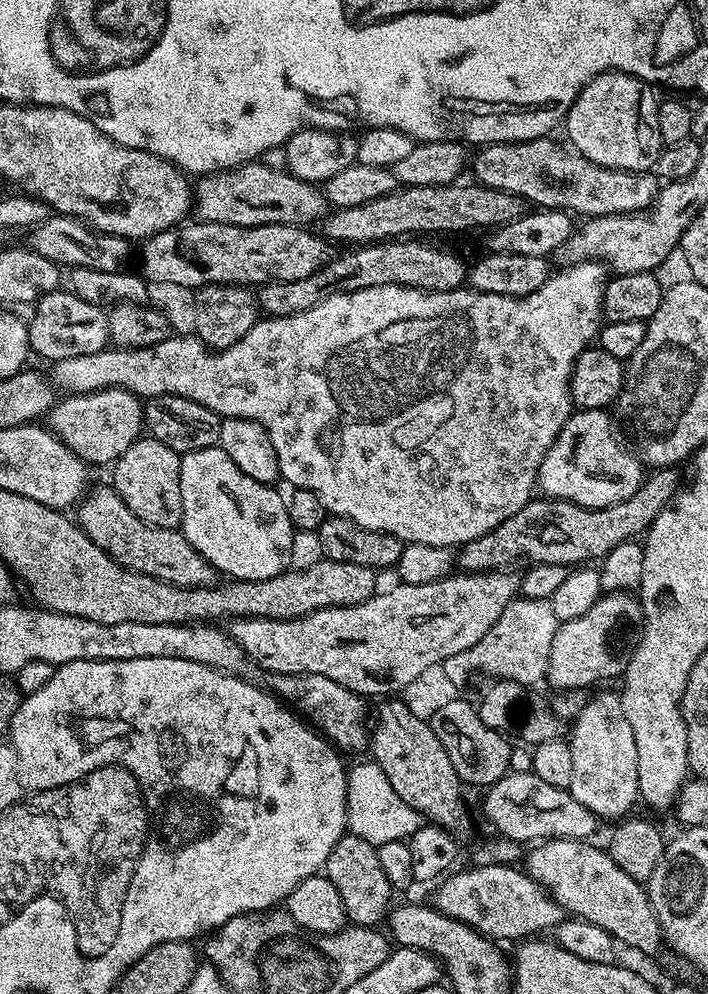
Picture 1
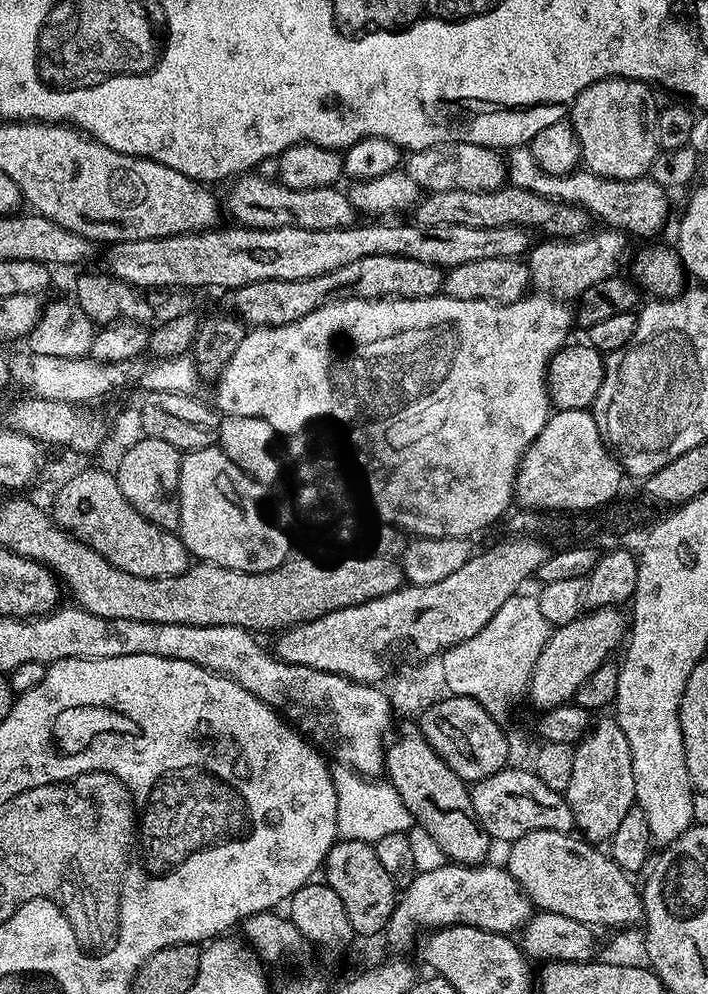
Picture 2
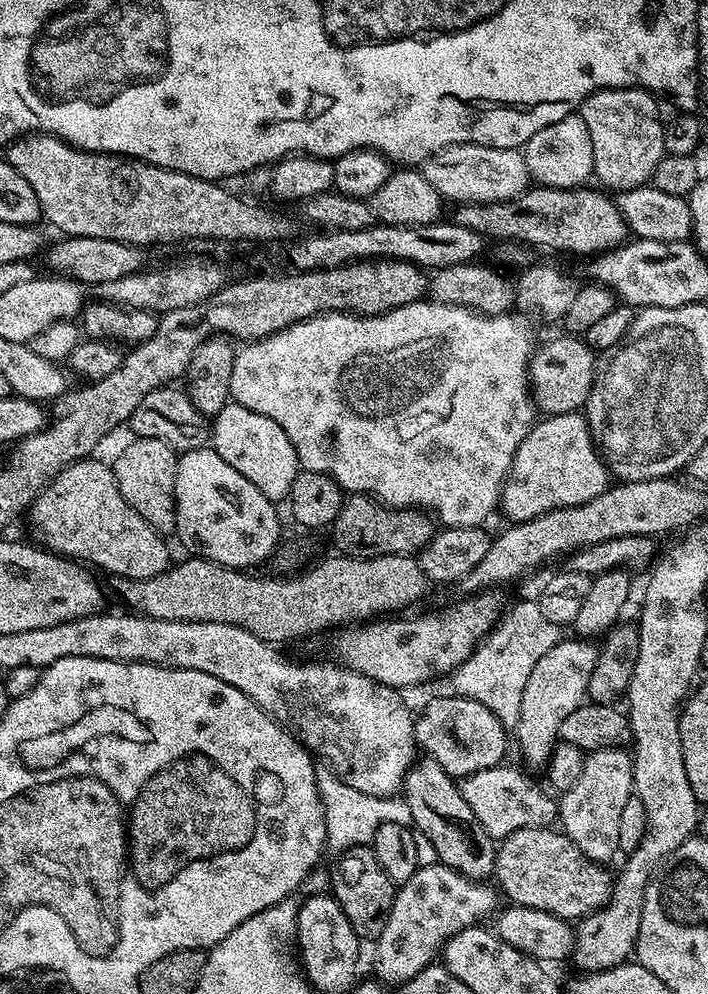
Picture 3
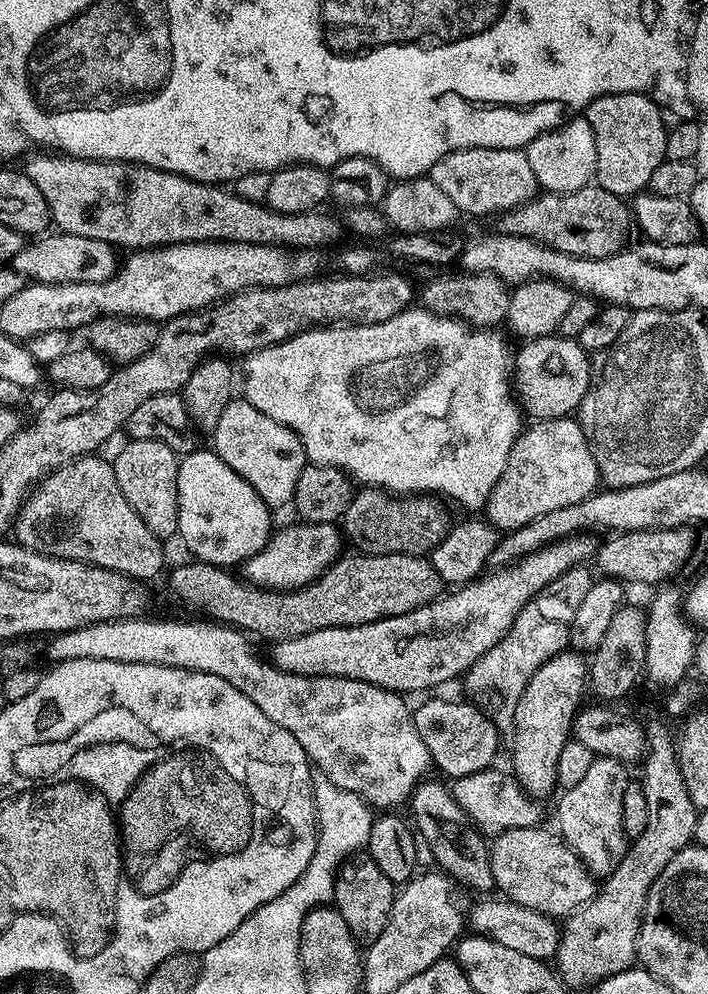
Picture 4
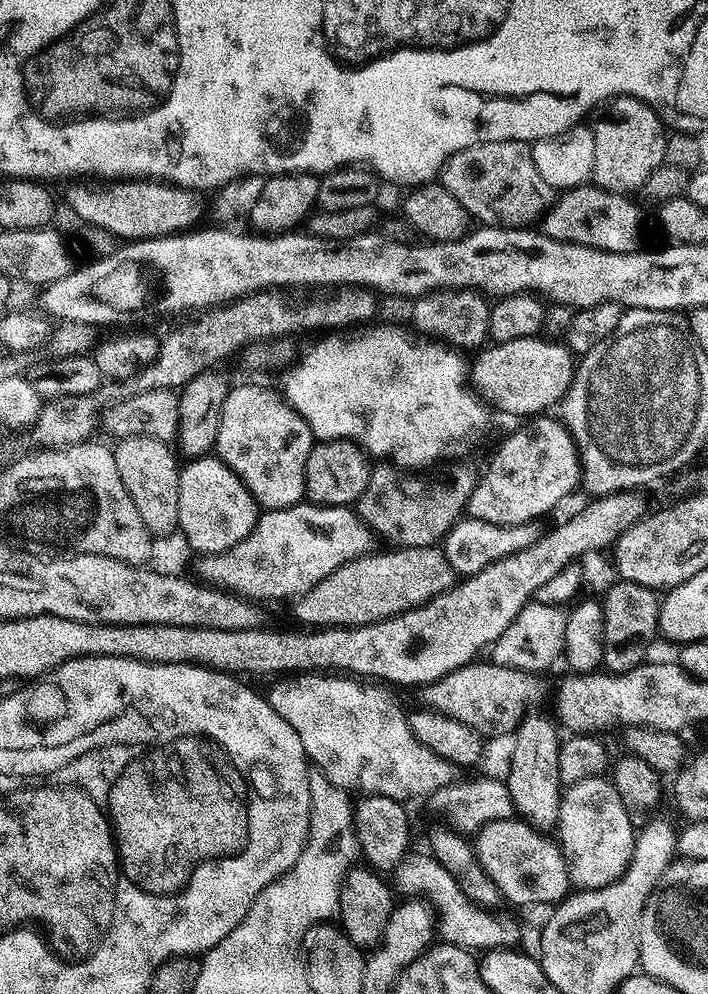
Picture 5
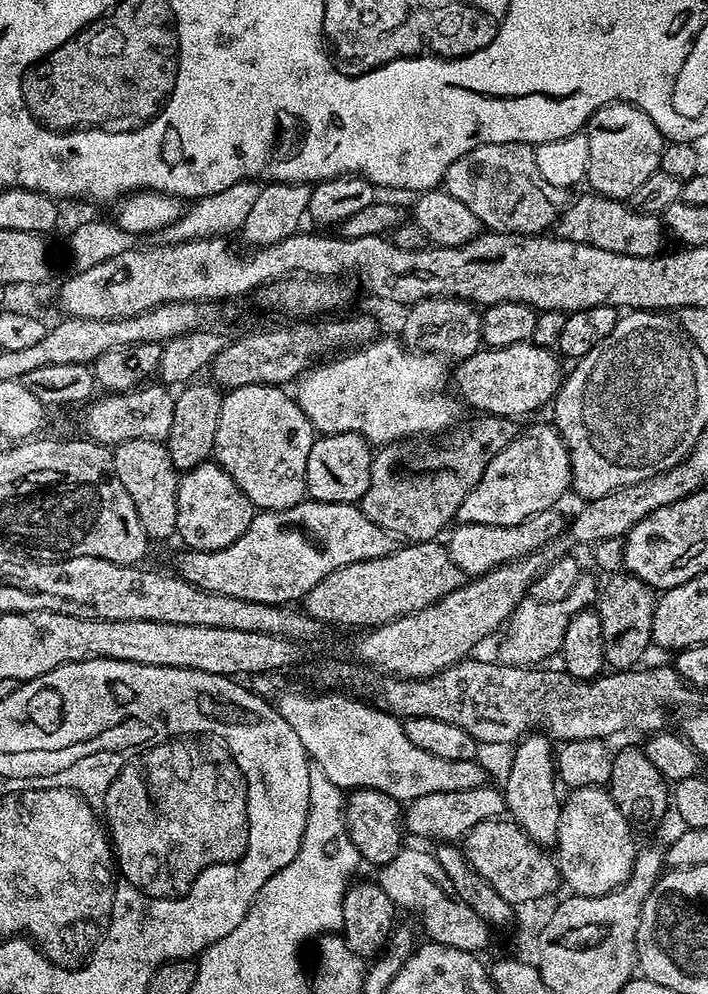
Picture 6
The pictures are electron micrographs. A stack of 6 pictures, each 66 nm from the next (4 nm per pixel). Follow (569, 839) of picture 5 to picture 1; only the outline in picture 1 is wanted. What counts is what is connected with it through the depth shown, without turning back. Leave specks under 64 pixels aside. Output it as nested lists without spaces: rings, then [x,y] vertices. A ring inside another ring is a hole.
[[[619,691],[600,692],[586,702],[586,706],[571,721],[570,735],[567,737],[570,754],[574,754],[574,770],[568,791],[586,810],[590,810],[601,821],[619,821],[627,817],[628,812],[640,800],[638,790],[638,746],[634,746],[634,730],[630,730],[630,722],[626,722],[626,713],[622,710]]]

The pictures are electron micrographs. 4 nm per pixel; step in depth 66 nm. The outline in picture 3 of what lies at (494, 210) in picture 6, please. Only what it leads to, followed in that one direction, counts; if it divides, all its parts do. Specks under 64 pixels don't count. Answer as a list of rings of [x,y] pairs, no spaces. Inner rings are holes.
[[[451,144],[432,153],[422,165],[426,182],[445,201],[456,204],[493,204],[521,196],[530,187],[524,153],[518,148],[495,148],[481,144]]]

